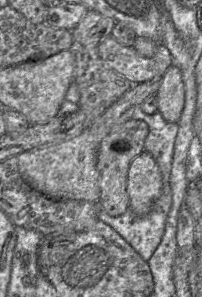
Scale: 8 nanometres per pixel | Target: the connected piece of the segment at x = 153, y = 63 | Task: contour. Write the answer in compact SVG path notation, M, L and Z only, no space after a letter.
M108 35L97 45L100 58L132 84L161 78L172 65L168 48L160 43L150 58L140 56L133 46L123 46Z

